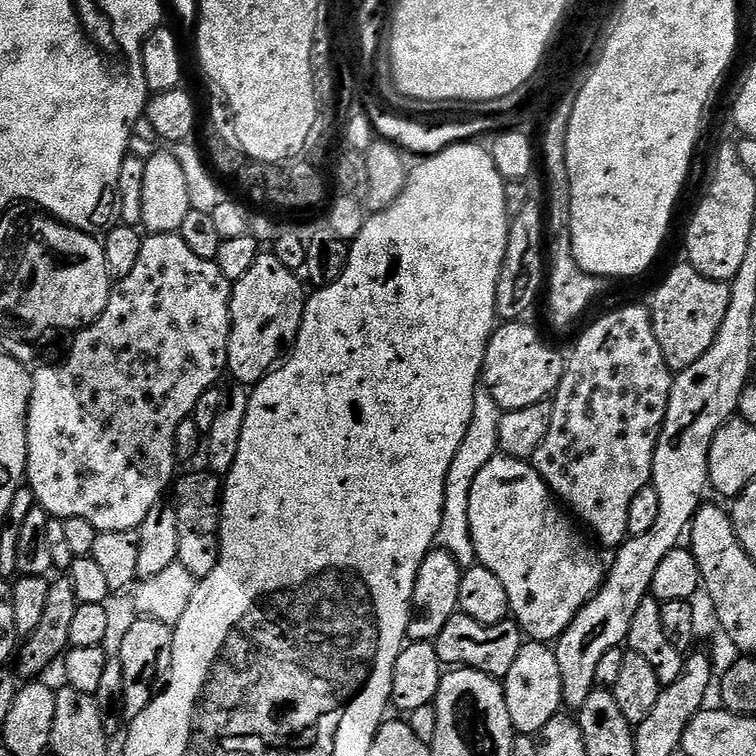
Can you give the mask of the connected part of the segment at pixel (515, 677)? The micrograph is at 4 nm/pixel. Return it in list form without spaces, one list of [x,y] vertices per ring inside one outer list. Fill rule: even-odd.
[[[524,642],[518,650],[518,658],[514,658],[514,666],[510,666],[510,674],[503,677],[504,697],[506,706],[510,710],[513,729],[520,734],[535,734],[550,722],[561,711],[564,703],[562,694],[562,674],[558,674],[558,662],[555,651],[544,642]]]

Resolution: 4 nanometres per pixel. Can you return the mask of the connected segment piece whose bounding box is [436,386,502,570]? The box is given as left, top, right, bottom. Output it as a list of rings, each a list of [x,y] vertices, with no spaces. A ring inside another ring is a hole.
[[[483,386],[477,387],[474,394],[474,414],[470,414],[470,427],[466,429],[466,438],[462,438],[462,446],[458,446],[458,454],[454,454],[454,462],[450,462],[450,470],[446,474],[446,494],[442,506],[442,526],[438,526],[436,544],[454,562],[458,562],[461,570],[477,563],[474,550],[474,538],[470,534],[470,486],[474,486],[474,478],[478,478],[478,470],[490,462],[499,452],[498,422],[502,413],[498,402],[490,398]]]

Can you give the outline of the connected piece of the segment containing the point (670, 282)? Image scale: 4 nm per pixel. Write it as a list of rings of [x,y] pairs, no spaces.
[[[681,262],[677,268],[669,270],[668,277],[657,286],[652,296],[650,311],[654,338],[658,338],[658,346],[662,346],[662,358],[666,358],[666,366],[673,373],[694,366],[694,362],[698,362],[698,358],[710,350],[729,306],[730,290],[725,281],[706,278],[687,262]]]

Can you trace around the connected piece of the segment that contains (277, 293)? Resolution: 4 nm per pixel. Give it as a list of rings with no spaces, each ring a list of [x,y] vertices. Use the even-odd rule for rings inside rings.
[[[262,254],[234,281],[232,286],[232,329],[228,343],[227,375],[235,383],[255,386],[277,367],[280,351],[291,349],[300,332],[304,306],[305,285],[301,277],[291,272],[274,254]]]

